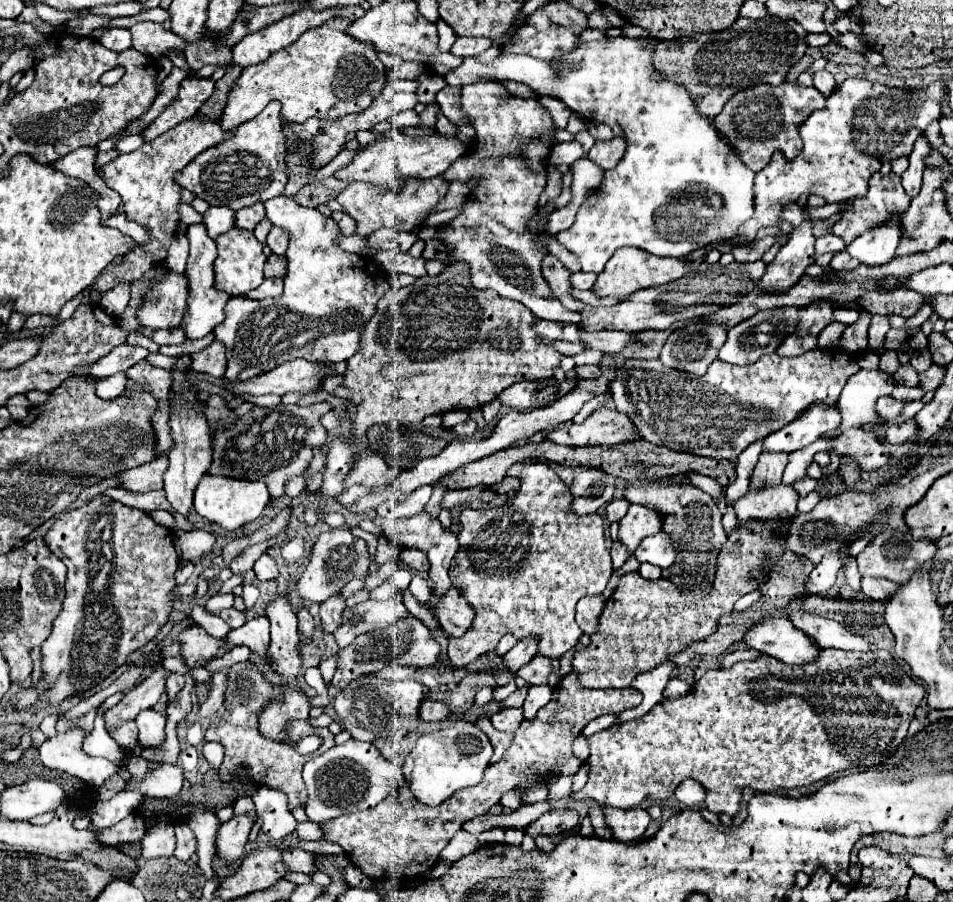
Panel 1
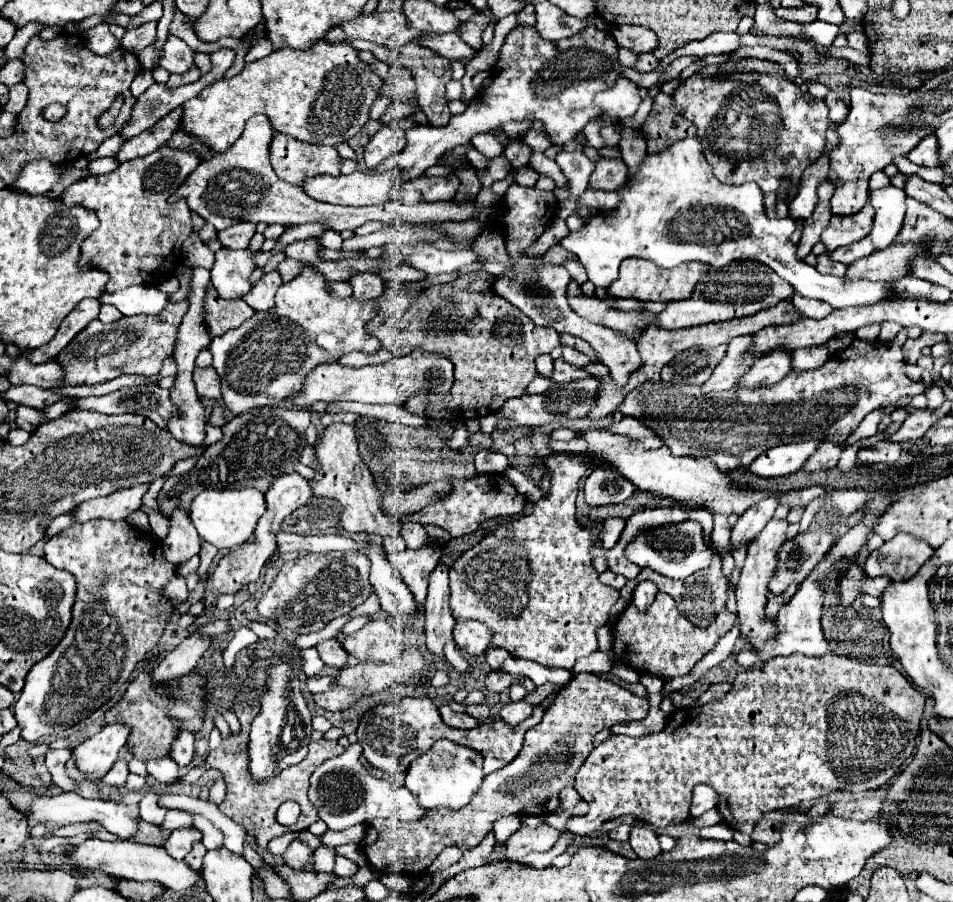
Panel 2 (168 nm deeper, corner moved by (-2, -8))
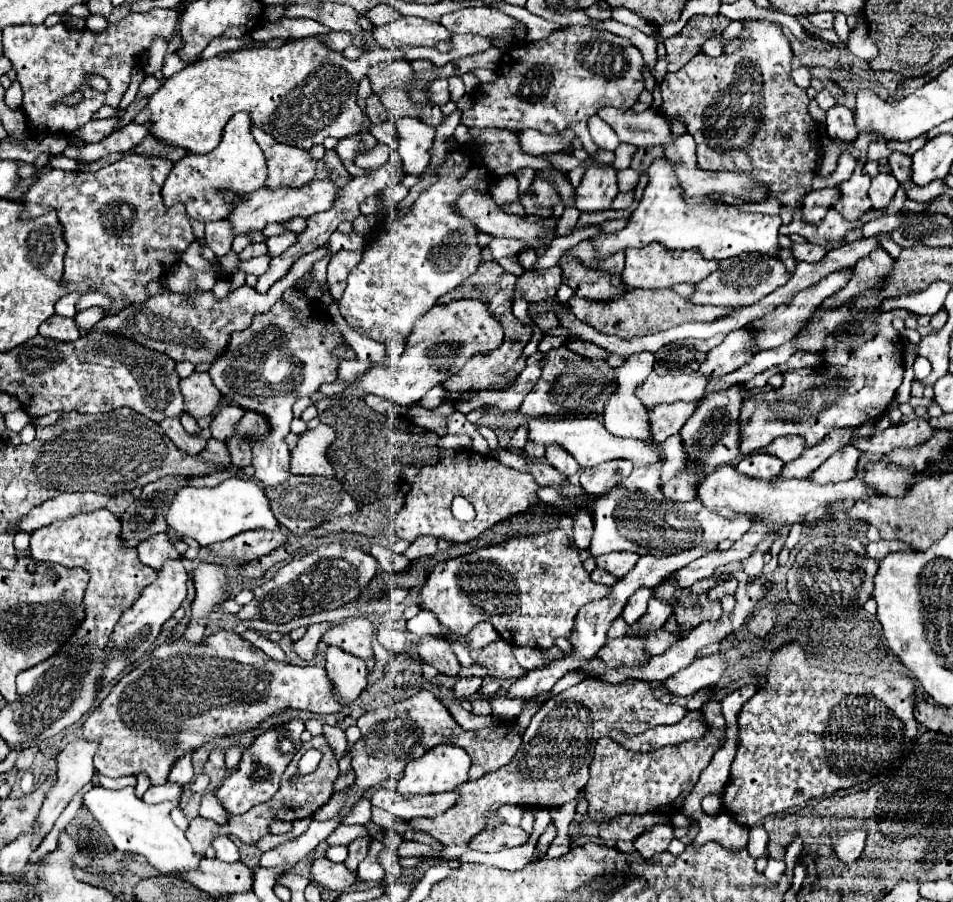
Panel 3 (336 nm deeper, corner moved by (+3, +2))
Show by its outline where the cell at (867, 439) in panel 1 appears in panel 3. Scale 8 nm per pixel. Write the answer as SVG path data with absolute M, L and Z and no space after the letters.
M780 437L760 451L766 451L770 455L780 457L784 463L790 463L796 457L800 457L800 453L804 453L804 441L800 441L800 437Z

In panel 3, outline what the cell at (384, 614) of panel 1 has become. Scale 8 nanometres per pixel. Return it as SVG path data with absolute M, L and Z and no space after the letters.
M356 617L326 631L322 641L326 641L328 645L336 645L354 657L370 659L374 657L372 651L374 635L376 635L376 623L368 617Z

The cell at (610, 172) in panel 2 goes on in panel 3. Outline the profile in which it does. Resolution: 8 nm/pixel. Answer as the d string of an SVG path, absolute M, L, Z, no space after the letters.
M612 165L588 167L576 187L576 207L580 211L604 211L610 209L616 195L616 169Z

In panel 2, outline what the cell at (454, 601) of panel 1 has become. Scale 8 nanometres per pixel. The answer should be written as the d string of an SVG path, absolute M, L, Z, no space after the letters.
M465 621L455 625L455 643L467 655L481 655L491 643L491 629L479 621Z

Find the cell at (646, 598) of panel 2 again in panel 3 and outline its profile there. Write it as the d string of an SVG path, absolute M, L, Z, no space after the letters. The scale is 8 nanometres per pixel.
M638 589L634 593L634 597L628 601L622 617L626 619L628 625L634 625L642 615L644 615L644 609L648 609L648 601L652 597L652 591L650 589Z

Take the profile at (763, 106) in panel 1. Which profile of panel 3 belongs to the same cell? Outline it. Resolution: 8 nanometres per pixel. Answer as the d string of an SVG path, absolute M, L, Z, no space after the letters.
M746 19L744 21L744 31L740 33L740 39L744 41L742 47L732 53L732 55L720 55L720 57L708 57L708 55L696 55L692 57L680 71L676 73L666 73L664 81L662 81L662 111L668 117L674 117L678 121L682 121L688 129L688 133L694 137L696 141L696 155L698 155L698 167L700 169L708 169L708 171L736 171L736 173L752 173L754 179L766 183L772 191L772 197L776 197L782 205L796 205L802 203L802 199L806 197L806 193L812 189L812 179L818 167L818 155L820 155L820 135L816 129L814 119L808 113L808 103L810 97L806 95L806 89L798 87L792 77L790 77L790 61L792 61L792 49L790 49L790 41L788 37L780 31L780 27L776 23L770 23L766 19Z

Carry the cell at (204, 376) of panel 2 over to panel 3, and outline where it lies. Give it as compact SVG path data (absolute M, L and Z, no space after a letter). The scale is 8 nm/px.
M194 371L190 377L180 381L180 391L184 395L184 411L194 419L214 413L222 399L216 385L212 385L210 373Z

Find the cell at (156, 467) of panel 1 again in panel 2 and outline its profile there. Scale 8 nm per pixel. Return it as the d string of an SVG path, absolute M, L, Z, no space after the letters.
M137 485L131 489L121 489L107 497L83 501L71 511L71 515L77 523L85 523L89 519L127 519L129 513L141 507L141 499L147 493L147 487L149 485Z

